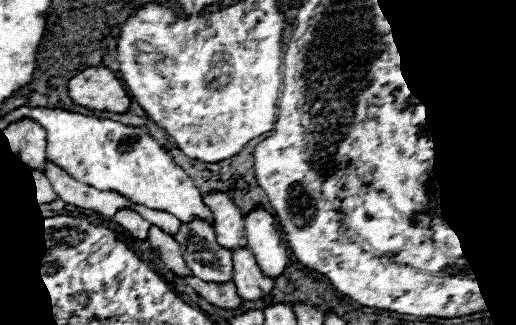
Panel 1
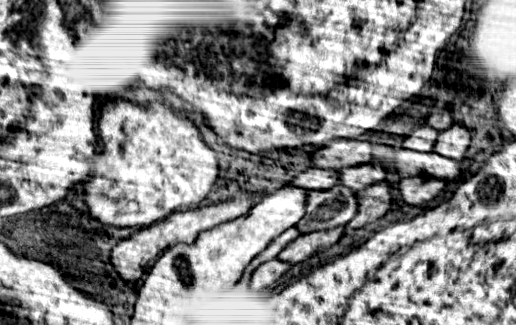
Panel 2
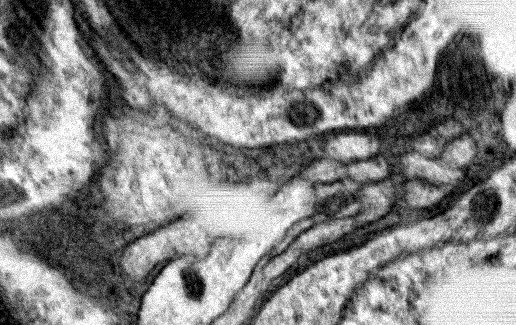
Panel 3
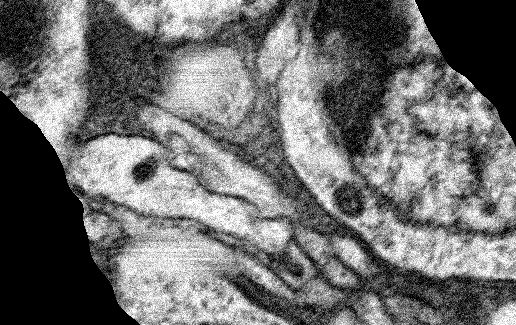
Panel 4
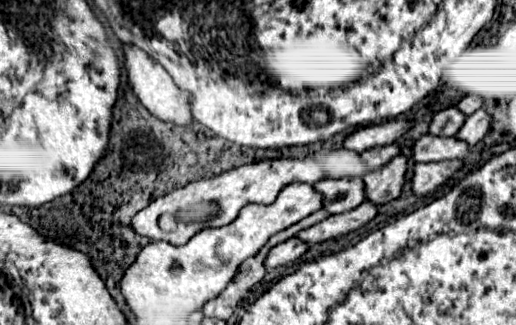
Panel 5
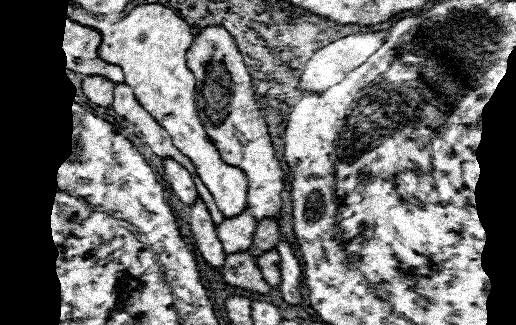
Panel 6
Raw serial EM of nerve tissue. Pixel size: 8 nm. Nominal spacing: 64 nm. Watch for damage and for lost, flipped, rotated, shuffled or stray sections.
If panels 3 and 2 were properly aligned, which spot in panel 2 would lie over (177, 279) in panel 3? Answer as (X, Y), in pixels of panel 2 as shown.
(170, 271)

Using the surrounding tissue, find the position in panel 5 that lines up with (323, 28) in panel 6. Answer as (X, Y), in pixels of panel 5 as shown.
(132, 119)

